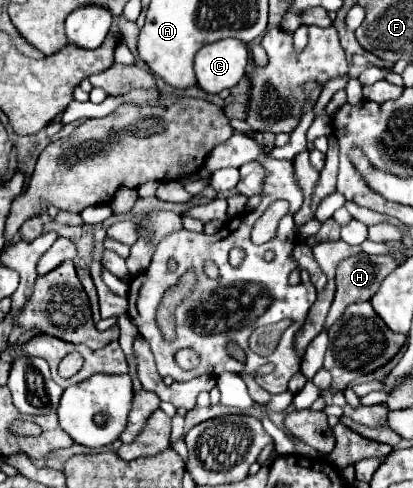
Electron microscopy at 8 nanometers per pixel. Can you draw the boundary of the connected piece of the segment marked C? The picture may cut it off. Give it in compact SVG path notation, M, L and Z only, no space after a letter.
M222 39L212 45L204 45L194 59L198 85L206 93L232 89L244 77L246 63L248 49L238 39Z

